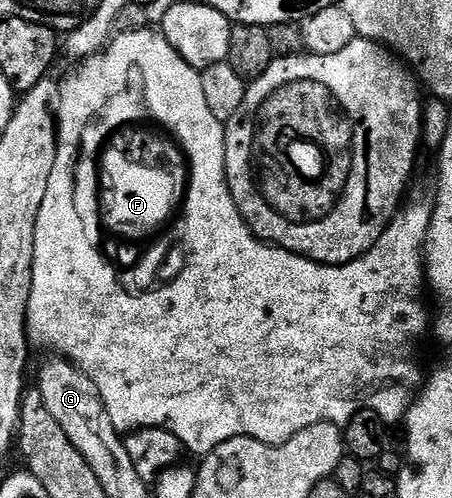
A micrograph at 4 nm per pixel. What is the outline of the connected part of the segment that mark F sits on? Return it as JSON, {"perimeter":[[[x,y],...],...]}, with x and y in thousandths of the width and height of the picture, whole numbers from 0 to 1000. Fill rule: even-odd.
{"perimeter":[[[301,60],[292,64],[270,64],[252,70],[241,86],[232,90],[228,102],[212,110],[199,112],[195,120],[177,122],[170,153],[153,153],[131,177],[131,249],[153,275],[137,279],[131,289],[133,303],[144,305],[153,313],[162,313],[162,321],[170,331],[162,337],[162,353],[153,353],[137,365],[135,378],[108,376],[104,382],[104,398],[95,398],[95,414],[86,414],[86,438],[77,446],[77,526],[73,528],[73,556],[69,558],[69,598],[64,600],[64,633],[60,637],[60,667],[75,685],[82,683],[91,691],[102,691],[108,699],[119,699],[119,709],[142,711],[159,729],[192,755],[206,757],[215,767],[215,781],[223,793],[223,805],[232,809],[237,831],[246,839],[246,847],[259,857],[259,865],[270,871],[303,865],[305,859],[358,859],[378,871],[387,871],[387,880],[396,880],[403,902],[412,910],[429,908],[436,920],[454,918],[460,908],[476,904],[476,896],[485,896],[493,888],[502,888],[511,880],[564,880],[584,892],[622,892],[628,884],[642,884],[653,871],[662,871],[662,863],[679,863],[679,855],[697,855],[706,847],[732,847],[761,855],[768,845],[788,827],[801,827],[803,821],[821,823],[834,833],[841,843],[852,845],[854,853],[869,855],[869,849],[894,845],[896,827],[914,809],[934,769],[936,747],[931,755],[931,739],[923,733],[923,689],[931,683],[931,673],[940,667],[940,657],[951,657],[954,635],[940,629],[940,618],[929,610],[931,576],[942,576],[940,560],[940,526],[936,520],[936,500],[940,496],[940,466],[949,460],[951,440],[958,436],[956,408],[923,402],[916,410],[898,408],[894,416],[872,434],[867,446],[856,454],[856,462],[847,462],[847,470],[838,478],[838,486],[830,486],[830,494],[821,494],[821,502],[812,502],[792,522],[779,522],[772,530],[732,530],[712,534],[699,530],[695,522],[681,522],[675,514],[657,514],[648,506],[637,506],[624,498],[606,498],[604,492],[586,488],[584,482],[571,482],[564,468],[542,450],[542,440],[529,430],[529,422],[520,414],[520,406],[511,398],[511,382],[502,367],[502,349],[498,347],[498,249],[485,237],[476,237],[476,229],[467,229],[467,221],[458,221],[458,197],[449,191],[449,165],[445,163],[445,145],[434,137],[425,137],[414,122],[407,120],[389,104],[385,96],[367,84],[365,74],[354,62],[316,64],[319,60]],[[285,137],[312,137],[312,177],[272,177],[272,181],[241,181],[241,161],[250,161],[250,169],[285,169]]]}

